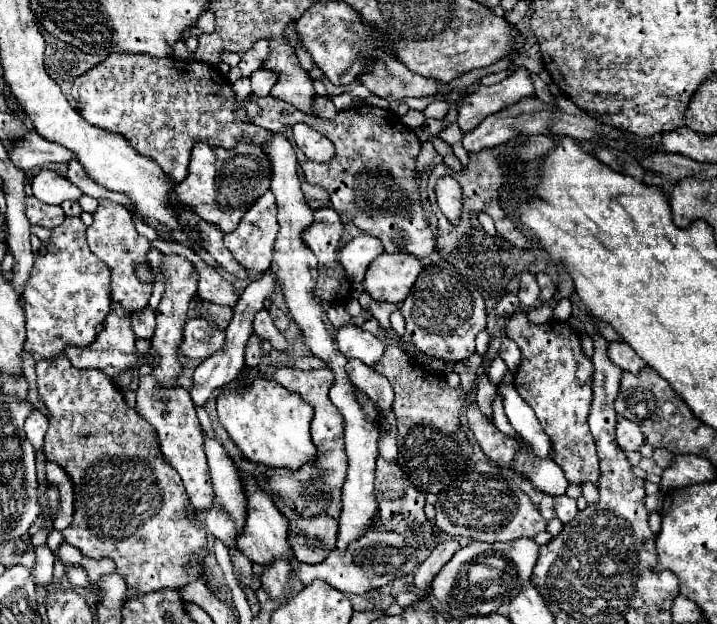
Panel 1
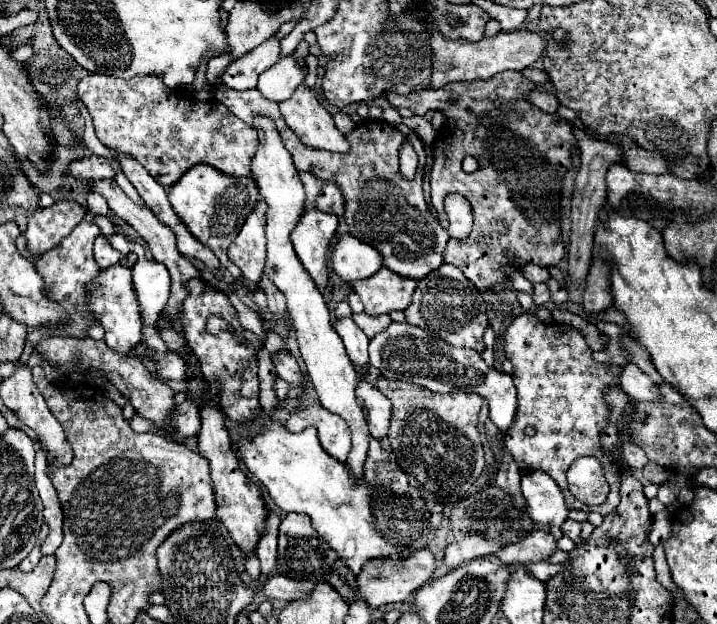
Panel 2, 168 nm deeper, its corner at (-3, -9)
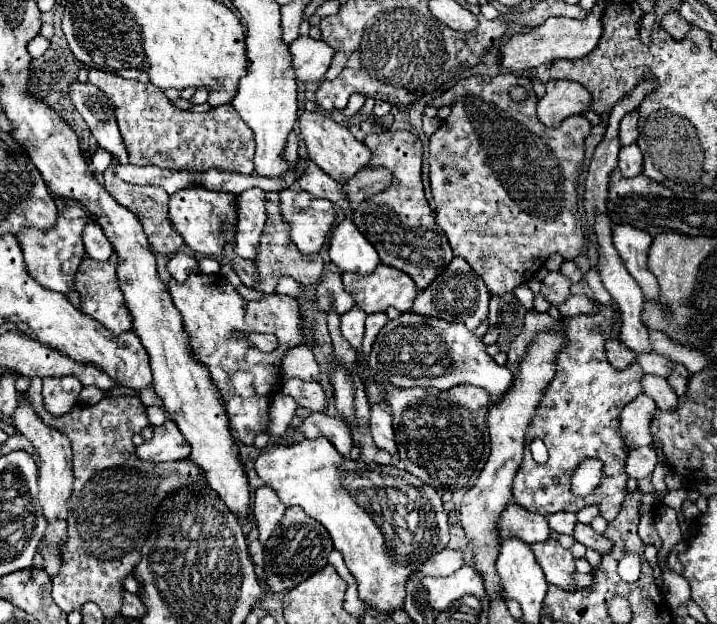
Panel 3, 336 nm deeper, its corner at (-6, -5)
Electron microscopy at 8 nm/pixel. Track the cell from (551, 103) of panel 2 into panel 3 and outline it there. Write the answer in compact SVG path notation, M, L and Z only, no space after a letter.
M554 81L546 83L546 95L538 101L540 121L548 127L556 127L560 119L588 111L590 95L576 81Z

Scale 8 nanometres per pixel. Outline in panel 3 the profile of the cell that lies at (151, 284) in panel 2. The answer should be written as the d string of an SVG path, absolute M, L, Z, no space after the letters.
M176 253L176 255L168 261L166 269L168 269L168 273L170 273L178 283L182 283L182 281L188 277L188 273L194 273L194 271L198 269L198 261L196 261L196 257L188 257L188 255L184 255L184 253Z

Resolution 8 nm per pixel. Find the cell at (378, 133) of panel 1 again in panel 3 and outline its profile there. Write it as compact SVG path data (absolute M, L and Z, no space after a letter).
M386 129L384 133L372 133L364 139L372 157L366 167L384 167L392 173L388 189L364 199L352 213L352 221L358 231L374 245L384 265L406 271L416 287L422 291L428 283L452 261L450 243L436 223L436 215L430 209L422 187L422 141L418 135L406 129Z

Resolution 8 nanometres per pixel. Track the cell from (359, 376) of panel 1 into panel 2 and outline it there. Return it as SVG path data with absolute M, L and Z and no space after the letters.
M359 381L357 401L365 411L371 437L375 437L377 441L387 437L389 419L391 419L391 401L377 387L369 385L367 381Z

